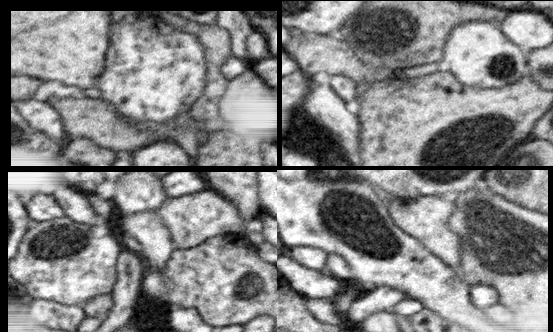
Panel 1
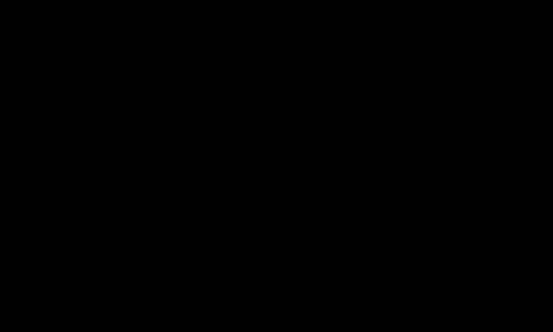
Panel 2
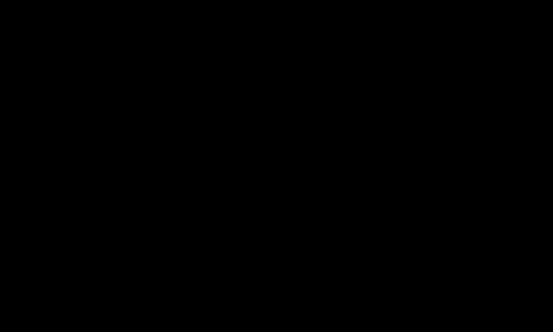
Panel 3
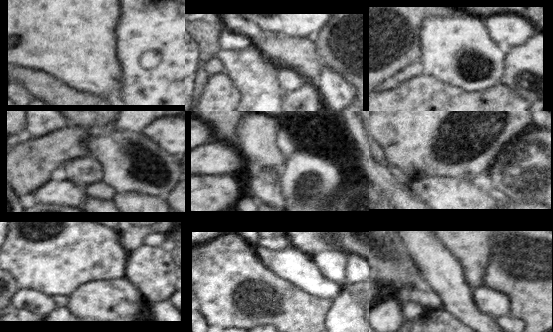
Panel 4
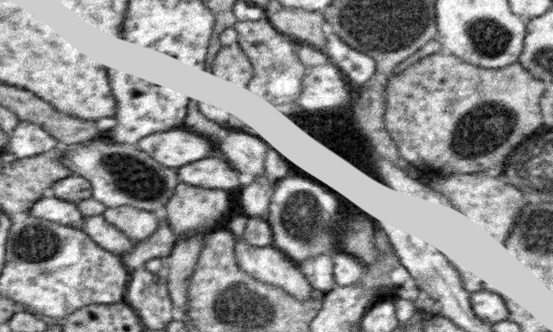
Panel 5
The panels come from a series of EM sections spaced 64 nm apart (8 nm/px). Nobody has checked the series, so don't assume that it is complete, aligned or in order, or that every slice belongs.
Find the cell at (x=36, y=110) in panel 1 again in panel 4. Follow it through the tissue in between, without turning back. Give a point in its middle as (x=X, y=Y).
(x=44, y=118)

